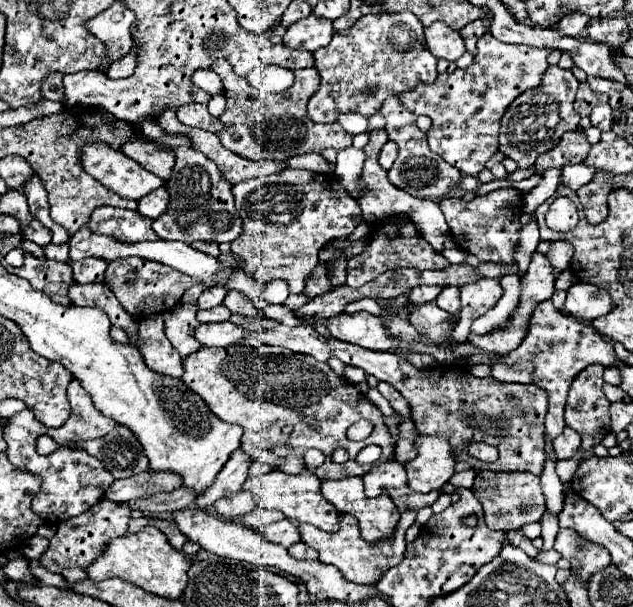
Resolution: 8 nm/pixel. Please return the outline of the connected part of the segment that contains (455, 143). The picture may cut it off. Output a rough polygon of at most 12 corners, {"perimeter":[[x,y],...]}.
{"perimeter":[[485,33],[467,69],[399,95],[429,147],[465,175],[499,151],[499,121],[551,49]]}

